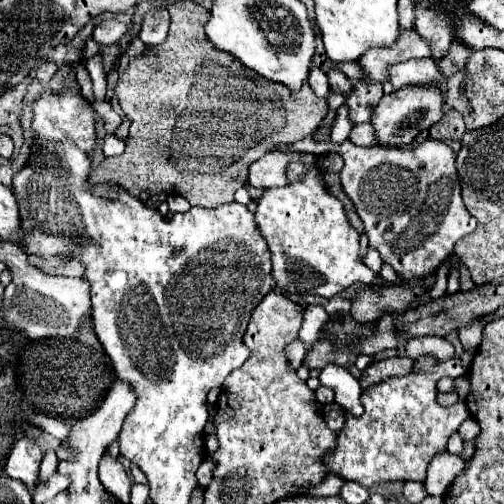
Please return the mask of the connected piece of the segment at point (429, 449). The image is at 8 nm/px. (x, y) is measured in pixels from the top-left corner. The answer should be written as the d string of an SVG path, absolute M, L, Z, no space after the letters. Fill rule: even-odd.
M422 356L416 360L414 372L402 378L390 378L378 386L362 392L364 414L354 418L346 416L344 428L338 432L338 448L324 458L326 466L334 474L342 474L346 480L354 480L366 488L388 480L416 480L426 478L430 460L446 450L446 442L452 432L470 416L464 402L454 406L440 406L436 402L438 378L464 376L466 370L460 358L446 362L434 356Z

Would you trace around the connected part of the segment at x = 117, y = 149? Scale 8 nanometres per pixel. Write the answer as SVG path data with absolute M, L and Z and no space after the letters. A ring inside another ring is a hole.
M106 136L102 152L104 152L104 156L118 156L124 152L124 142L116 136Z

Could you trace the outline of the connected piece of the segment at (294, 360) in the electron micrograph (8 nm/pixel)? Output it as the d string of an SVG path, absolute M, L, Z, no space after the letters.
M294 340L288 348L286 348L286 354L288 354L288 362L290 362L290 366L296 370L300 364L302 364L302 358L304 358L304 346L302 346L302 342L300 340Z

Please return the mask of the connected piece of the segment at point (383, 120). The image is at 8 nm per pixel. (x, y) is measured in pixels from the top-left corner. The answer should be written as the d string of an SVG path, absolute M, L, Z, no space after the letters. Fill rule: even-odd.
M408 86L402 90L396 90L380 100L380 104L374 108L370 124L374 126L376 142L384 148L400 148L410 144L422 130L436 124L442 114L442 92L436 86Z

